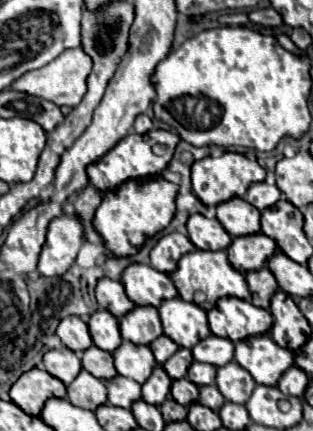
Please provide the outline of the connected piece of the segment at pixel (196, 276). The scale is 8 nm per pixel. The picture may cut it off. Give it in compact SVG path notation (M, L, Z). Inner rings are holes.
M194 249L190 253L186 253L180 261L178 261L178 267L176 271L170 275L176 289L178 289L178 295L192 303L194 301L194 293L204 293L206 295L206 301L204 301L204 309L212 309L216 305L218 299L222 297L238 297L238 299L246 299L250 301L250 291L248 291L248 283L244 279L242 273L238 273L224 251L200 251L200 249Z

